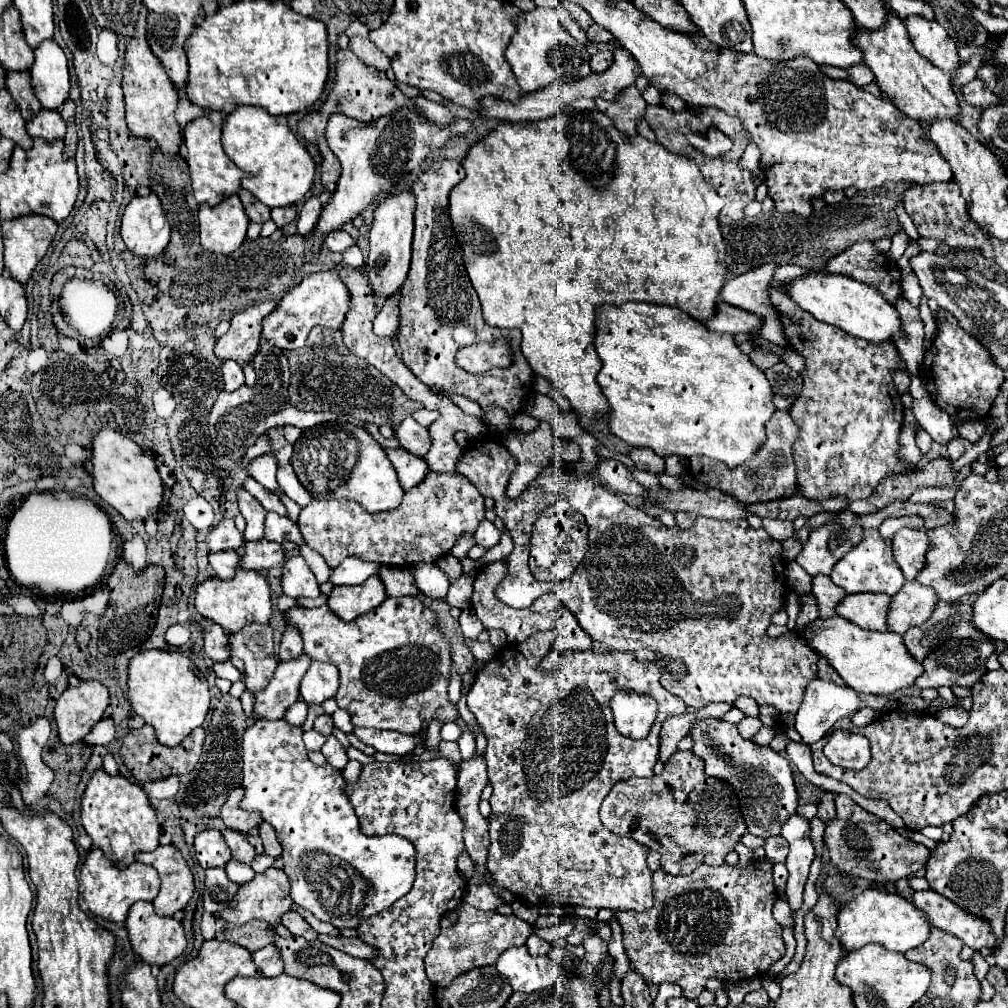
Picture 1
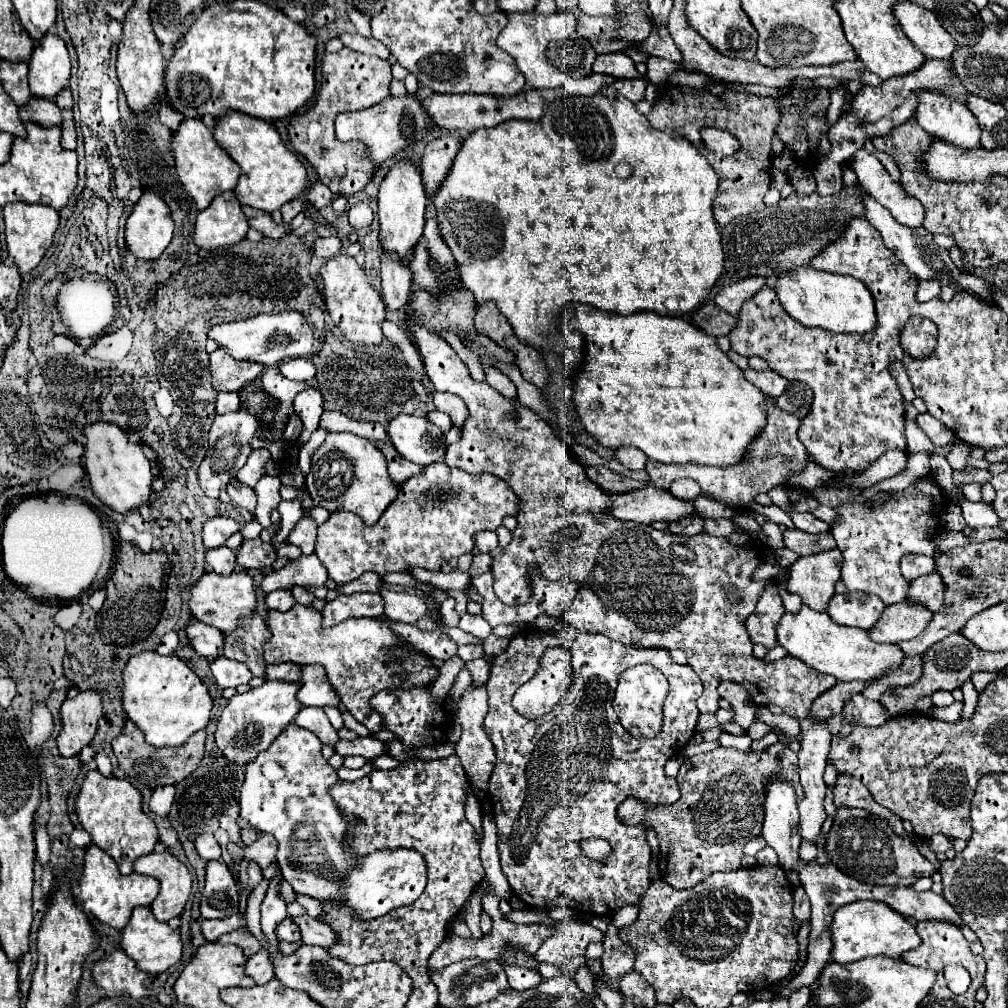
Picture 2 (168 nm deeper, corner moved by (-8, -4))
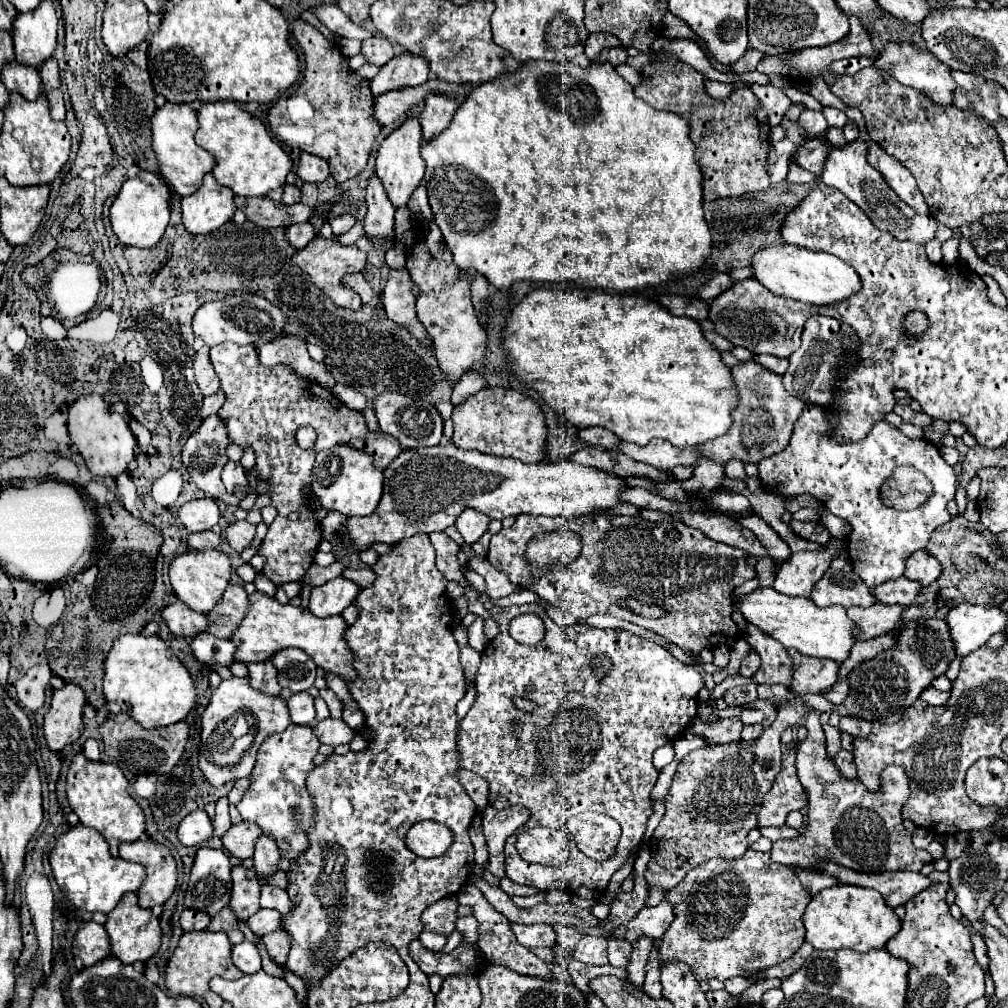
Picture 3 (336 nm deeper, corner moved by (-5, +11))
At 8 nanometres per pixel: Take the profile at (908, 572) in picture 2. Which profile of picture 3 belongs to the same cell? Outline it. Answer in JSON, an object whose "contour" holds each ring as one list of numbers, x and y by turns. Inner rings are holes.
{"contour":[[917,551,907,559,905,577,917,581,919,585,927,587,939,579,939,561,929,557,925,551]]}

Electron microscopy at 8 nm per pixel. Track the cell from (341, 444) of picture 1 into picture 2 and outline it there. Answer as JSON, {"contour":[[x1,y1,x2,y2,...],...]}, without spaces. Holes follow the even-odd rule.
{"contour":[[330,432,322,446,312,454,310,464,310,472,306,474,306,492,310,494,312,502,330,512,354,512,368,524,376,524,400,492,400,486,394,484,388,474,384,454,370,440,350,432]]}

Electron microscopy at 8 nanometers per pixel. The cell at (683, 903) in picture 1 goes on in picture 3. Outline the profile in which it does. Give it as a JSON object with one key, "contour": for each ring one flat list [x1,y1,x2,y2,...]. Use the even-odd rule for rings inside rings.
{"contour":[[747,849,739,859,709,859,687,873,687,877,665,895,675,905,675,921,661,939,659,953,661,963,685,961,697,981,731,977,751,977,767,967,779,965,789,959,805,941,805,929,801,925,801,913,811,895,803,889,799,877,791,867,773,863,769,853]]}

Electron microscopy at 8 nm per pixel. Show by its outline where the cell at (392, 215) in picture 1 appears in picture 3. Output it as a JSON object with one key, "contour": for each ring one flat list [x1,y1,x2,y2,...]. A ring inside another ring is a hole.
{"contour":[[407,117,407,121,403,125,399,125,379,147,377,169,375,171,381,179,381,183,385,185,385,191,389,193,389,199,393,199,395,207,407,205,415,187,423,181,425,161,421,157,421,141,423,141,423,133,421,133,419,119,417,117]]}

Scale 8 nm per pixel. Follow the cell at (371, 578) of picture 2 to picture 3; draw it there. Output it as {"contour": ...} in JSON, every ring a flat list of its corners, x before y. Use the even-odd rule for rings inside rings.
{"contour":[[335,561,335,563,331,563,329,567,319,567,319,565,313,563,313,565,307,569,305,577,301,579,301,585,303,585,303,587,305,587,305,585,309,585,309,587,319,587,319,585,323,585,323,583,339,577,339,575,343,573,343,569,345,569,345,565,343,565,341,561]]}

